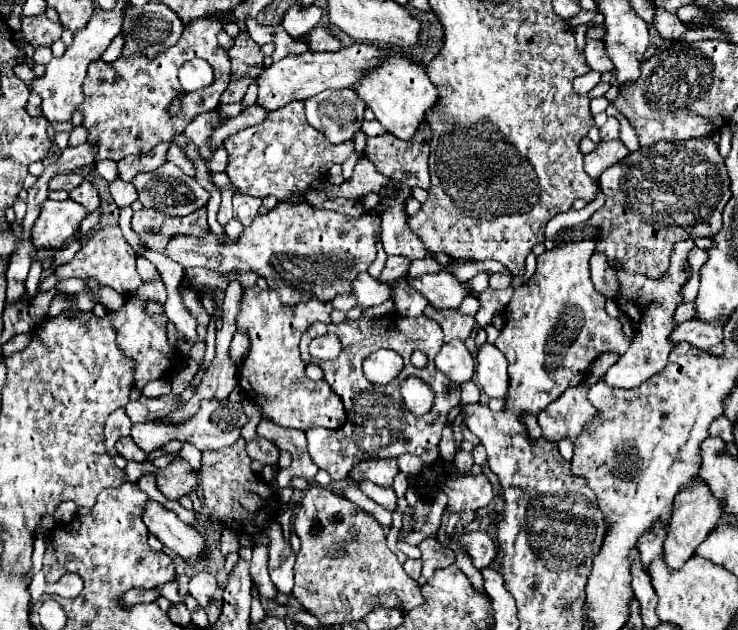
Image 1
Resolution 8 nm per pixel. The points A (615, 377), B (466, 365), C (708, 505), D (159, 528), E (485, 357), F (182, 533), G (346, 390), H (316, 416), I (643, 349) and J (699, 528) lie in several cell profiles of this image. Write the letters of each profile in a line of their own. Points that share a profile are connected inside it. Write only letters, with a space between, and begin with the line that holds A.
A I
B
C J
D F
E
G
H

